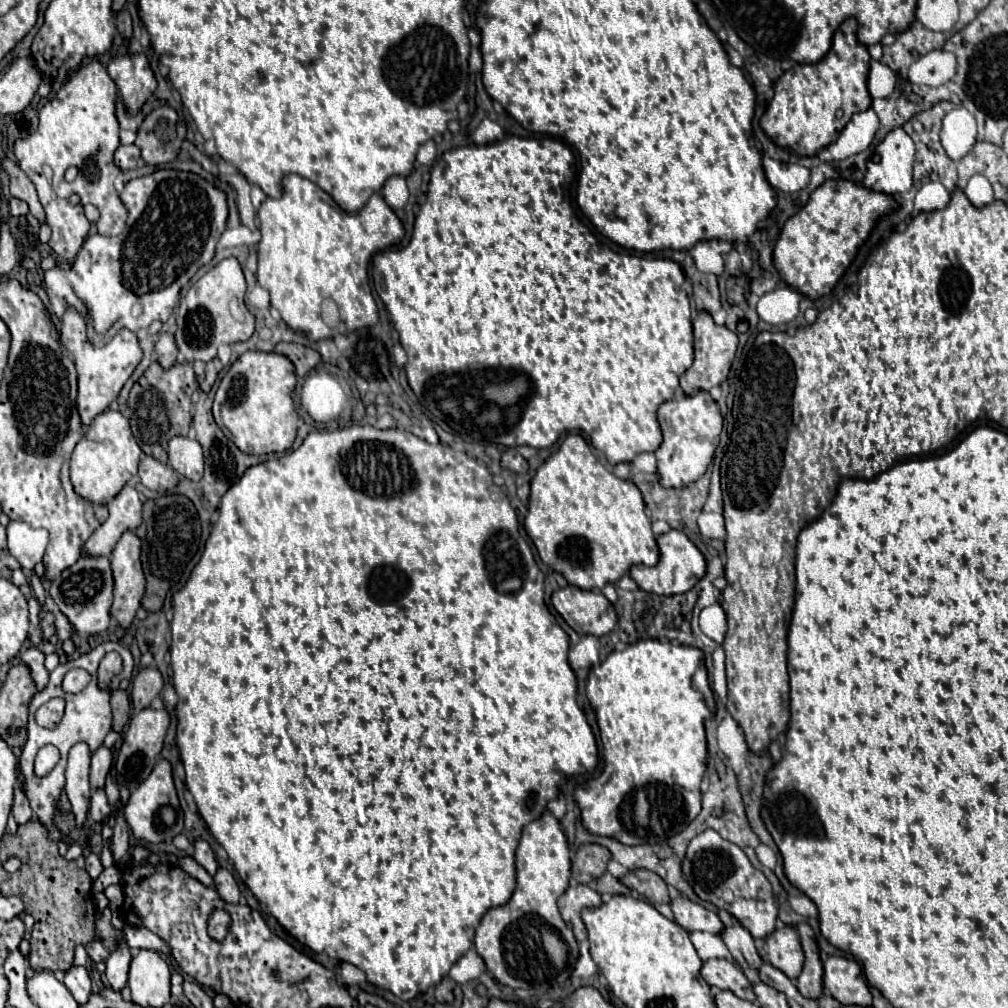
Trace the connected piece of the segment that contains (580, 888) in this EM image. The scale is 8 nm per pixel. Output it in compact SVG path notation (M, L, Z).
M580 883L578 885L570 885L562 893L562 897L558 899L560 915L566 921L566 925L570 925L570 929L574 931L578 941L586 939L586 927L584 927L584 923L580 919L580 911L584 907L598 907L598 905L602 905L600 893L594 891L588 885L580 885Z

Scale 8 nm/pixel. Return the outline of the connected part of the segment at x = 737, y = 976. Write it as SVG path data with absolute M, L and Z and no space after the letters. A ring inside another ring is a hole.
M710 959L702 965L702 977L708 985L718 989L728 989L740 999L756 1001L756 995L752 991L752 983L748 977L738 969L732 961L726 959Z

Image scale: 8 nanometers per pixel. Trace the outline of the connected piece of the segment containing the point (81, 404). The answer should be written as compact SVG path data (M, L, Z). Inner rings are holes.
M66 307L60 323L60 335L64 347L72 353L76 369L78 369L78 413L82 419L82 425L90 425L96 415L108 409L108 405L118 397L120 389L136 369L136 365L142 359L142 349L138 345L136 333L130 329L120 329L104 347L94 347L86 333L86 317L74 309Z

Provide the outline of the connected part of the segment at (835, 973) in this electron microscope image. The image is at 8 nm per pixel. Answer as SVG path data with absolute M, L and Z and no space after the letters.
M828 957L824 961L824 989L842 1005L872 1005L872 995L854 959Z

